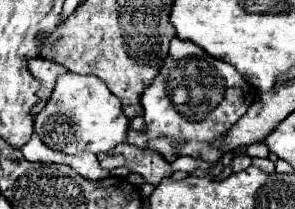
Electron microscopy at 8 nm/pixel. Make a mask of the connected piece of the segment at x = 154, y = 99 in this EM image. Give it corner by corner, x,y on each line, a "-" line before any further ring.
173,37
169,55
159,75
141,95
145,129
129,129
129,143
143,149
151,139
169,137
177,141
180,155
215,164
223,153
213,147
213,141
227,133
247,113
255,95
257,91
251,85
247,91
247,81
237,73
235,67
213,59
201,47
195,47
195,43
187,43
187,39

